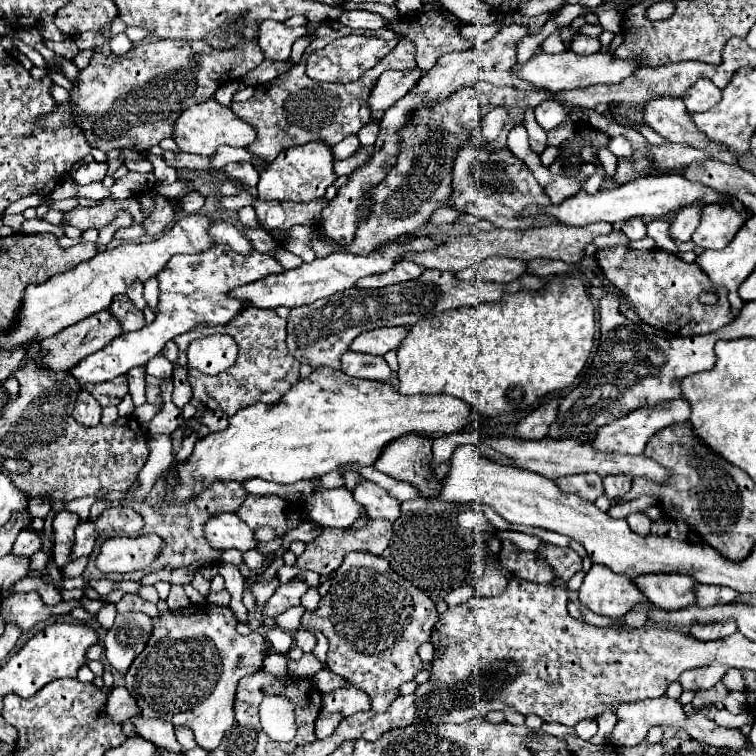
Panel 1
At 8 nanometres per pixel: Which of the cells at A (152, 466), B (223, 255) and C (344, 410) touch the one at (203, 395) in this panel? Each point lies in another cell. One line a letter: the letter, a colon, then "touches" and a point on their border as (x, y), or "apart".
A: apart
B: touches (211, 325)
C: touches (264, 402)

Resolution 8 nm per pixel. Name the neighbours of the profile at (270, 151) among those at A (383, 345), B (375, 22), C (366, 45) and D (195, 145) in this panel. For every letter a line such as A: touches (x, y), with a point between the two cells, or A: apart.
A: apart
B: touches (361, 29)
C: touches (347, 36)
D: touches (246, 122)

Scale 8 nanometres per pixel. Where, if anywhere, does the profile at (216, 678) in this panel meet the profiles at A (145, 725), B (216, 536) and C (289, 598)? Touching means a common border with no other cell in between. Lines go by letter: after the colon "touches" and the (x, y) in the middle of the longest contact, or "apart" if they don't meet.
A: touches (154, 717)
B: apart
C: apart

